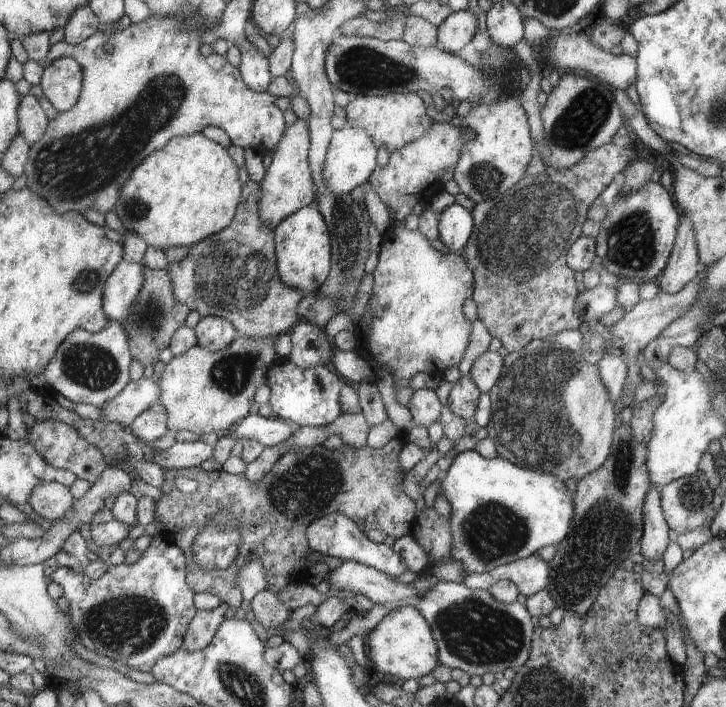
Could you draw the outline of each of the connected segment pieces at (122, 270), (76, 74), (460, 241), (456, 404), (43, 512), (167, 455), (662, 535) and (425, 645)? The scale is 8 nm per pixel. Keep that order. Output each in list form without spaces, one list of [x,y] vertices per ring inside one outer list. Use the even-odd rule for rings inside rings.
[[[122,261],[105,286],[105,312],[119,323],[132,314],[140,290],[144,288],[144,264]]]
[[[71,57],[56,58],[44,68],[39,86],[52,106],[60,112],[68,111],[78,103],[82,92],[84,72]]]
[[[454,203],[438,215],[439,239],[450,252],[465,249],[474,229],[473,214],[460,204]]]
[[[470,374],[462,376],[452,388],[450,396],[448,396],[447,406],[456,416],[460,416],[460,418],[470,422],[472,417],[475,416],[481,394]]]
[[[42,482],[42,485],[30,494],[28,502],[38,516],[46,520],[56,520],[71,510],[75,500],[69,488],[61,483]]]
[[[203,441],[177,442],[166,450],[156,450],[152,462],[163,470],[200,467],[202,462],[211,459],[213,448]]]
[[[653,485],[645,499],[644,510],[644,537],[641,539],[642,546],[639,552],[646,560],[660,560],[671,544],[668,536],[671,529],[664,518],[660,490],[656,490]]]
[[[404,606],[390,610],[365,640],[370,648],[368,657],[378,672],[396,680],[406,681],[430,675],[440,659],[440,652],[436,650],[437,640],[432,632],[429,622],[426,622],[417,607]]]

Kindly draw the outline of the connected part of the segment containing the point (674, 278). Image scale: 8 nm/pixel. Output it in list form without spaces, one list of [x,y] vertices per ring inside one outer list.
[[[682,214],[677,245],[674,246],[665,273],[662,278],[658,278],[659,291],[664,294],[678,294],[696,278],[700,266],[692,220],[690,220],[690,216]]]

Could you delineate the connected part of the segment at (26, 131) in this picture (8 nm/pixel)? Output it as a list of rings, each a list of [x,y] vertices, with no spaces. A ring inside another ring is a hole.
[[[33,95],[23,97],[20,114],[20,134],[28,144],[41,141],[49,128],[48,116]]]

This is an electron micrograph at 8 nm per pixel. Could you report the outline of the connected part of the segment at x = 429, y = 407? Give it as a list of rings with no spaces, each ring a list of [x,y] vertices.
[[[416,390],[410,398],[410,404],[408,404],[413,425],[424,426],[428,429],[430,424],[439,421],[442,406],[435,390]]]

